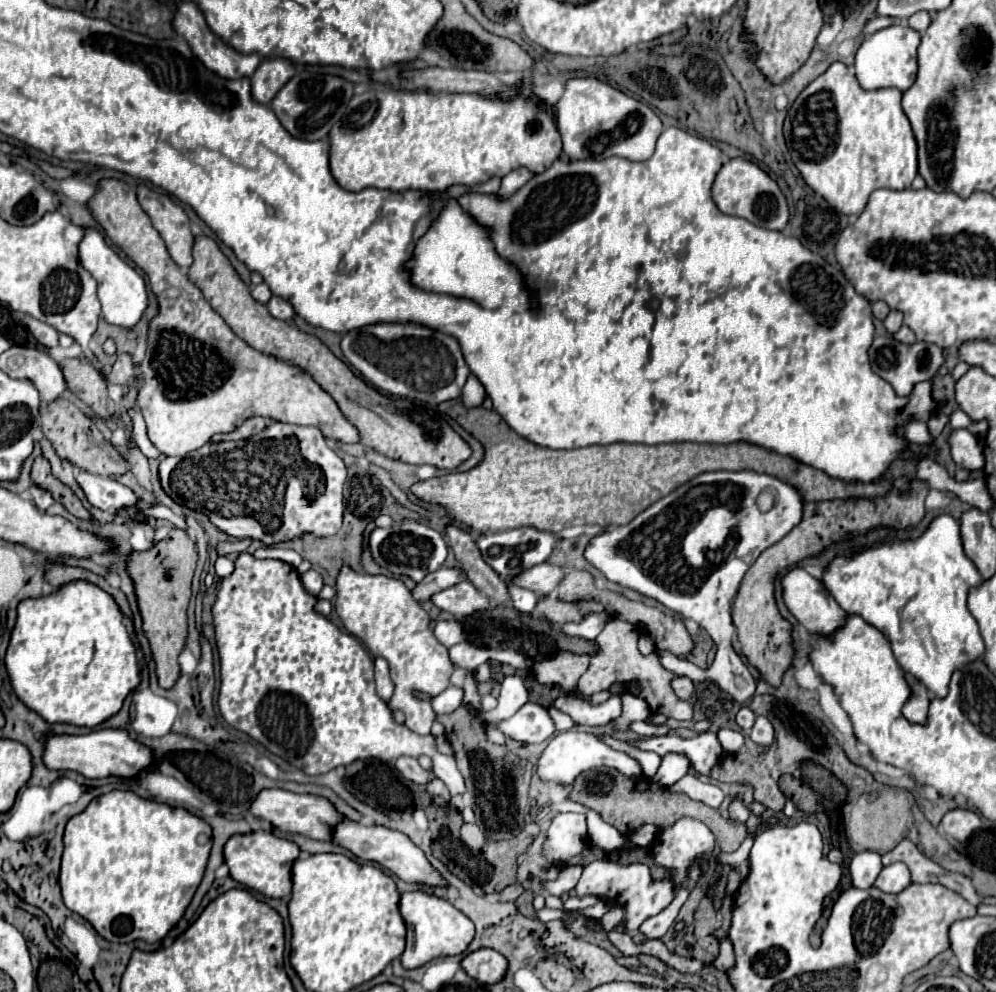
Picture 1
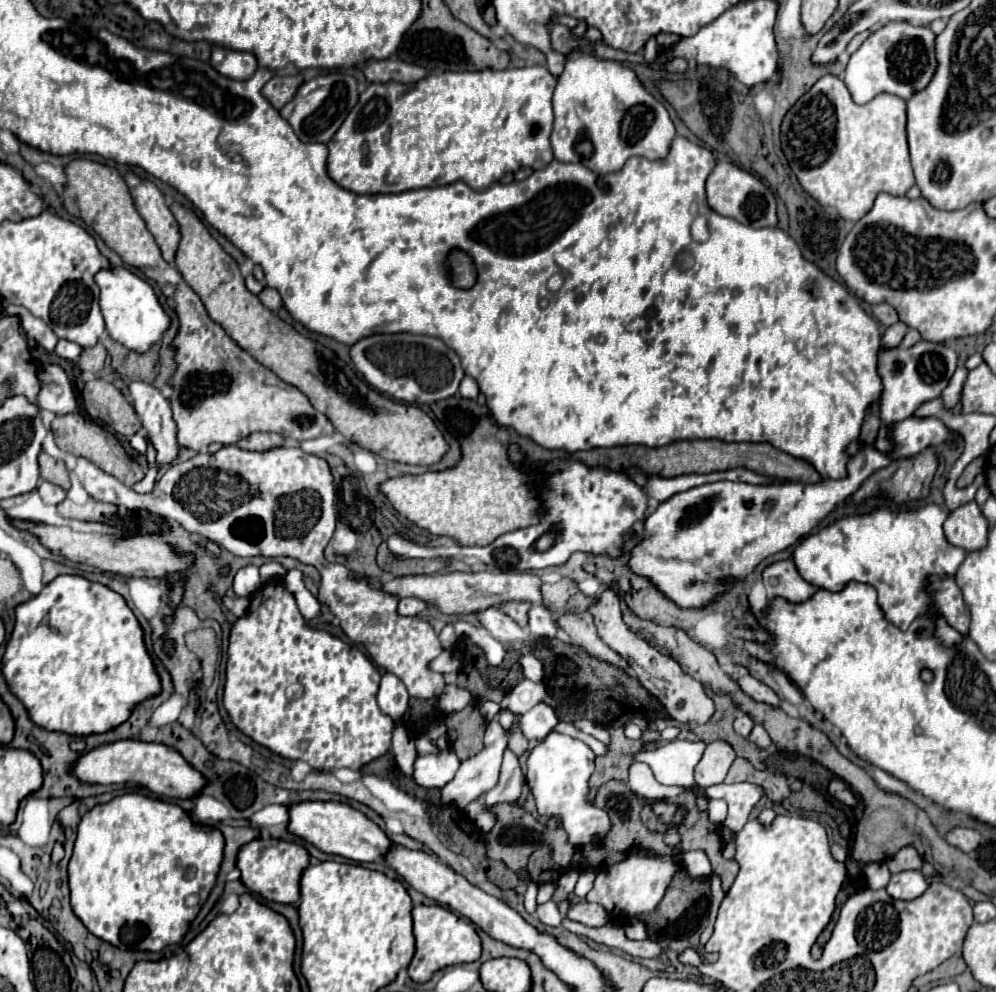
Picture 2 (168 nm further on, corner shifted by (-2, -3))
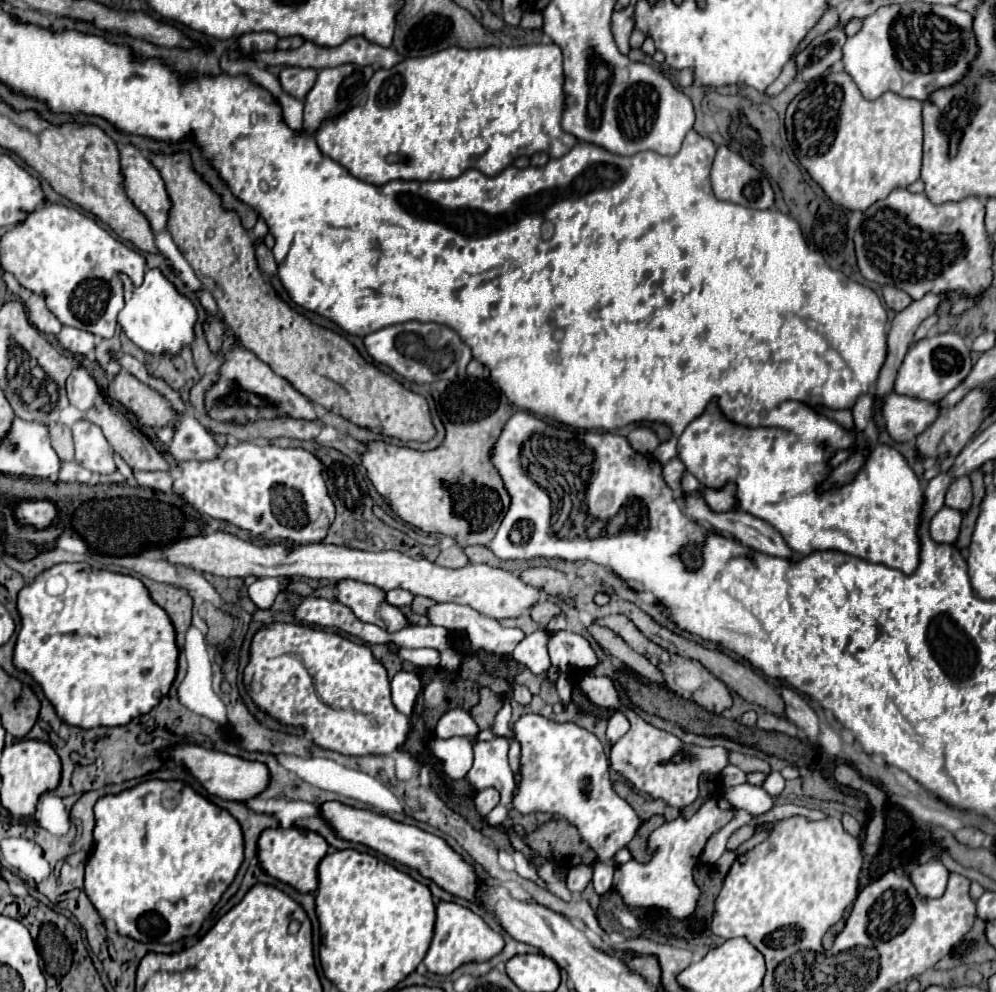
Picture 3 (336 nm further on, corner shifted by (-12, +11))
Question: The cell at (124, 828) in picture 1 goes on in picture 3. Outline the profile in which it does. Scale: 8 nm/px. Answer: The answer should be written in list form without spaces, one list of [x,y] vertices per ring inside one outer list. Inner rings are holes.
[[[147,780],[95,804],[95,846],[85,866],[85,892],[101,918],[111,918],[121,936],[139,942],[171,944],[195,936],[243,864],[241,826],[181,780]]]

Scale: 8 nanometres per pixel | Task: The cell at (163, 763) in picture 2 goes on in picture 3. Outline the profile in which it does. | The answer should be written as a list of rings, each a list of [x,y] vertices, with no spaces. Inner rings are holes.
[[[181,744],[171,748],[165,758],[171,758],[175,762],[185,764],[185,770],[197,778],[205,790],[209,794],[215,794],[223,800],[231,800],[231,802],[247,802],[255,796],[259,796],[267,786],[269,786],[269,768],[265,768],[265,764],[261,762],[251,762],[239,756],[231,756],[225,752],[217,752],[217,750],[207,750],[201,746],[193,746],[193,744]]]

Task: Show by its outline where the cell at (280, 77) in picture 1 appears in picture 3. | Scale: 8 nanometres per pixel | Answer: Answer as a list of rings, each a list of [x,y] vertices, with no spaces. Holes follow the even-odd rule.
[[[287,66],[279,74],[281,88],[297,100],[305,100],[305,96],[309,94],[309,90],[315,84],[315,78],[317,78],[315,68],[291,68],[291,66]]]

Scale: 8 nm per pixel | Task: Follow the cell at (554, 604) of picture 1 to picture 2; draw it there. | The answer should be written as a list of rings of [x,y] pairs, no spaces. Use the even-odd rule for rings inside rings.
[[[583,612],[583,614],[563,614],[559,620],[557,620],[559,628],[563,628],[571,640],[583,648],[585,652],[589,652],[591,656],[599,658],[599,660],[605,660],[609,664],[615,664],[619,668],[625,668],[627,662],[623,658],[619,658],[597,634],[595,630],[595,620],[591,618],[589,612]]]

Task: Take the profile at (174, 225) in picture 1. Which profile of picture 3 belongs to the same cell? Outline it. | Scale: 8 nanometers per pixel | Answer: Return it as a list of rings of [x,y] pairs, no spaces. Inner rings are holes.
[[[131,144],[119,150],[119,158],[125,194],[135,204],[135,208],[145,214],[153,230],[165,230],[171,200],[165,192],[165,182],[157,168],[153,168],[147,156],[143,156]]]

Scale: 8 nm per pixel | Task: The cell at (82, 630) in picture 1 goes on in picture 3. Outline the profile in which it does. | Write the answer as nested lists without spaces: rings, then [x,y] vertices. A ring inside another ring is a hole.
[[[57,564],[41,572],[17,596],[21,630],[15,644],[13,664],[31,674],[43,688],[59,718],[77,728],[125,726],[135,716],[155,708],[169,692],[177,672],[175,628],[167,612],[153,602],[141,580],[109,570],[95,570],[89,564]],[[63,574],[67,590],[61,596],[49,596],[45,582],[49,576]]]

